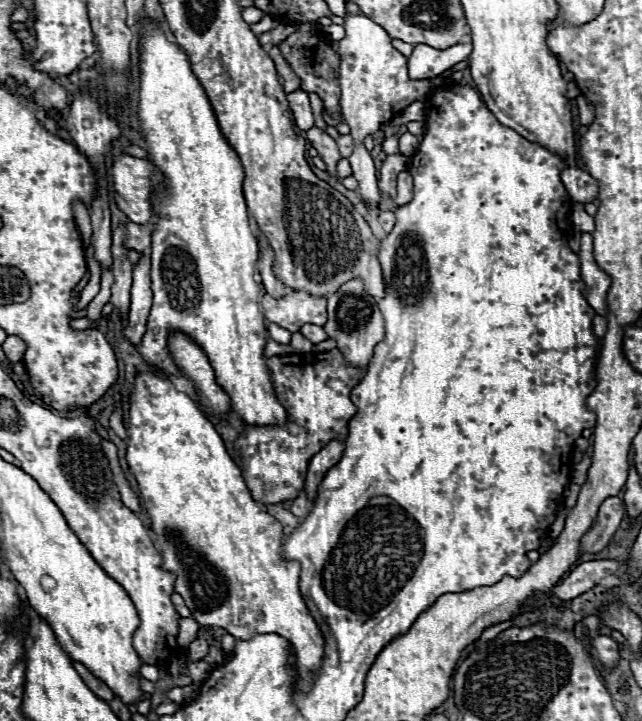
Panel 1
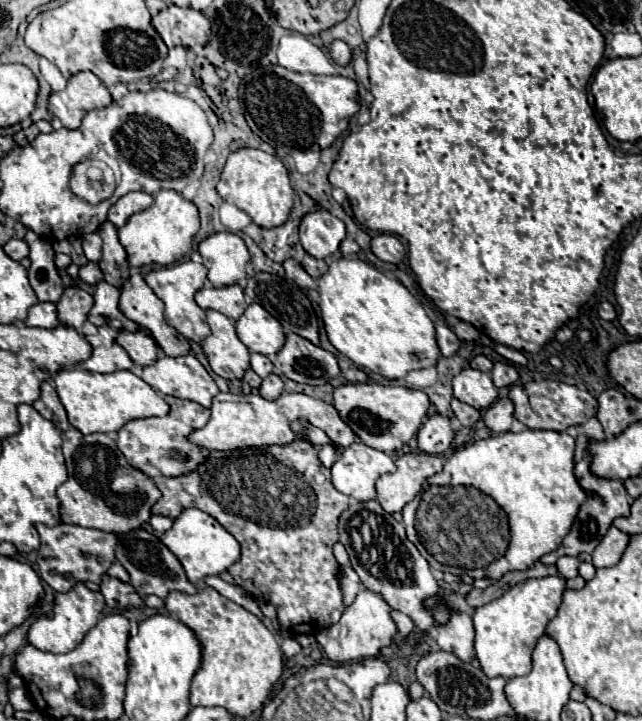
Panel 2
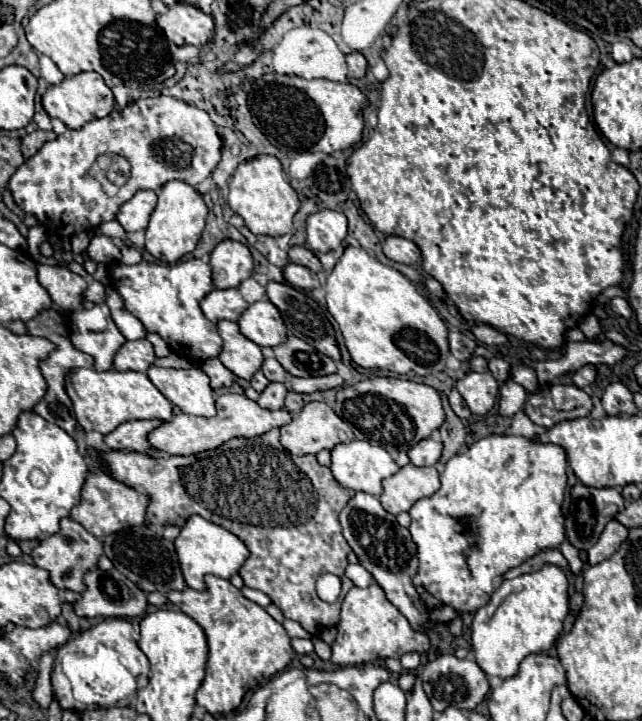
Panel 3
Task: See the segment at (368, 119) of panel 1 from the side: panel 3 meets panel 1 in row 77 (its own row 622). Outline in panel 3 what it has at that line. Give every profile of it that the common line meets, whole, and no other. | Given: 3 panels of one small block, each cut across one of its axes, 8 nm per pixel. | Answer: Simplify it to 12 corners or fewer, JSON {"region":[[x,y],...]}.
{"region":[[378,584],[350,588],[332,662],[354,666],[426,652]]}

